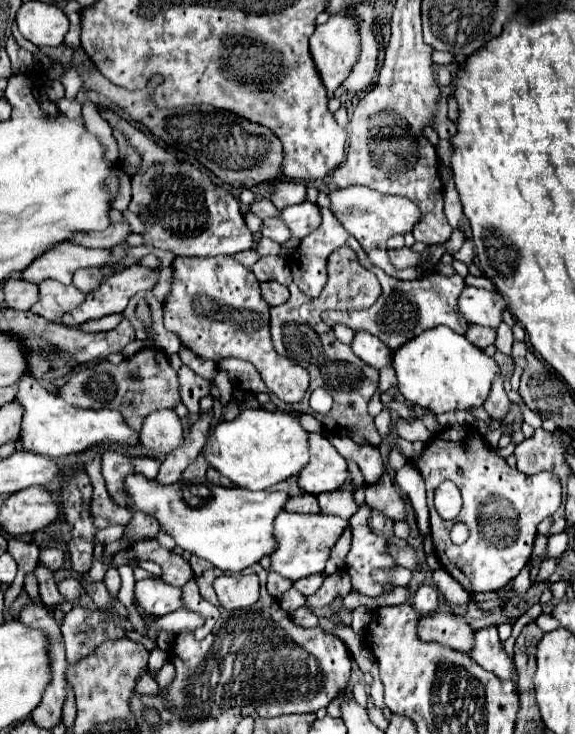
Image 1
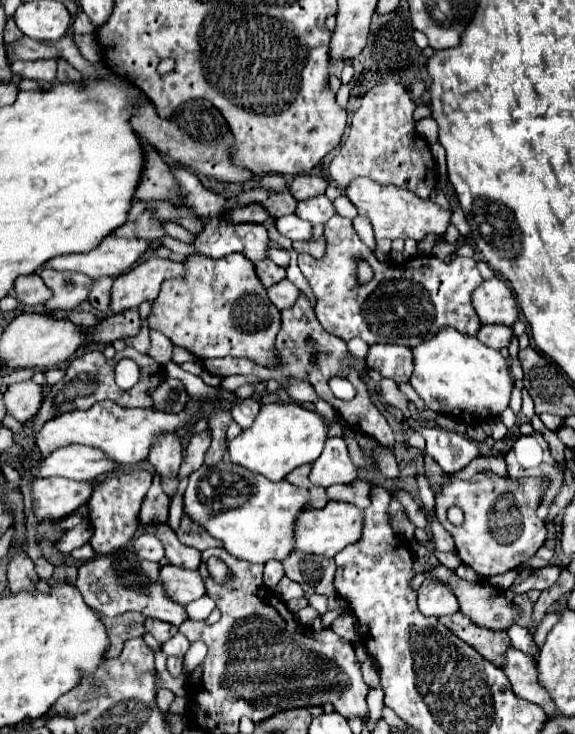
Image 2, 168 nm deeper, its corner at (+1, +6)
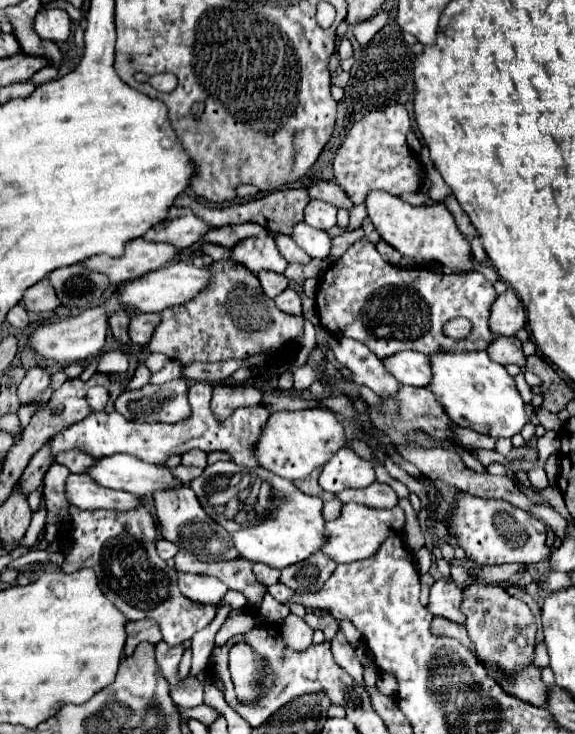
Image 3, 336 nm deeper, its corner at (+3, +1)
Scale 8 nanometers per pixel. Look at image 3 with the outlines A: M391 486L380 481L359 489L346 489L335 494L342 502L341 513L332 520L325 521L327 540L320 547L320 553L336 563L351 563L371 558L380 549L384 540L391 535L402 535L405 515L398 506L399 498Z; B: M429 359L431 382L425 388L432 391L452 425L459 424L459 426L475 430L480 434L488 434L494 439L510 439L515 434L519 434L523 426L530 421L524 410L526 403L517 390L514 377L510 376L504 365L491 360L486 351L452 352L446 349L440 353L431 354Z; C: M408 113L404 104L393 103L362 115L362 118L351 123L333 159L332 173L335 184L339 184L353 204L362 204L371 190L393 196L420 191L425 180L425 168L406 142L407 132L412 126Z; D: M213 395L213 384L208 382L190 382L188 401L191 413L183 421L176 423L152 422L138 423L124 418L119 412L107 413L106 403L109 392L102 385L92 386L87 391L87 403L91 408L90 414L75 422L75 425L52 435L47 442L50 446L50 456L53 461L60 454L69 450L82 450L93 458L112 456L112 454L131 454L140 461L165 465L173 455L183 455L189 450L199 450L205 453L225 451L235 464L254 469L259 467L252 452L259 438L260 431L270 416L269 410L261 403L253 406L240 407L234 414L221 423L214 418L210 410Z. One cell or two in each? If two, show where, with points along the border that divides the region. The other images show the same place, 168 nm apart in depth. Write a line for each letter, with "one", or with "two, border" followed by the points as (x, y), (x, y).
A: two, border (343, 504), (354, 501), (374, 508), (388, 508), (397, 505)
B: one
C: one
D: one

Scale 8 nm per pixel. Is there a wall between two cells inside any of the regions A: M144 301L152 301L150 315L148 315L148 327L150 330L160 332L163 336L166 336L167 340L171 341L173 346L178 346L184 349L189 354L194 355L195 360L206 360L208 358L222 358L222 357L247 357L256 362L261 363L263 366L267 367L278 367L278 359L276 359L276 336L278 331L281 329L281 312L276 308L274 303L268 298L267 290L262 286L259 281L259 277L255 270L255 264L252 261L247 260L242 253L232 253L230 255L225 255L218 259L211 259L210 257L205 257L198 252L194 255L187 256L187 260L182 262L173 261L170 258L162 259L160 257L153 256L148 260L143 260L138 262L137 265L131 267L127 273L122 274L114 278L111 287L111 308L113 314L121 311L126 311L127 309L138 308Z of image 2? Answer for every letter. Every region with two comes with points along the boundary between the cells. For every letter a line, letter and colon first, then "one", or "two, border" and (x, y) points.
A: two, border (183, 263), (184, 275), (168, 279), (160, 287), (160, 291), (153, 302)

